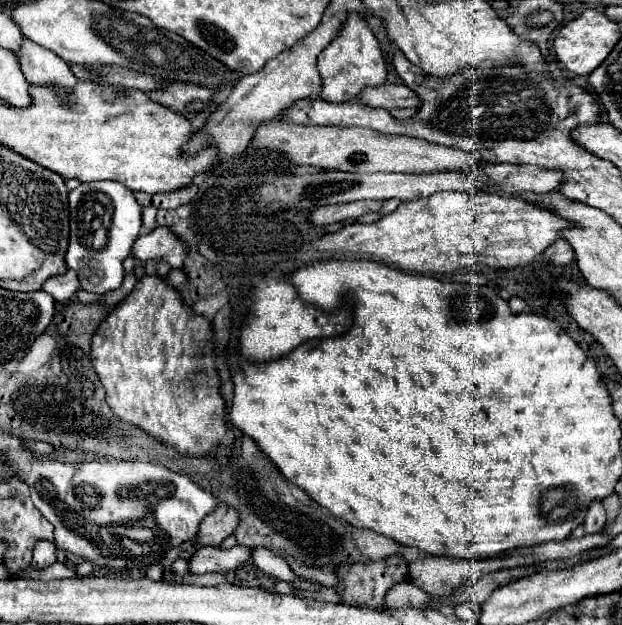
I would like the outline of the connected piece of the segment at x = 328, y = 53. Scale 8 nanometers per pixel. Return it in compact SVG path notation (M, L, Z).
M352 15L352 19L348 19L348 23L340 27L332 45L328 45L318 55L318 71L324 85L320 97L334 103L354 101L364 87L382 85L386 81L386 65L382 59L382 51L366 19L356 19L356 15Z

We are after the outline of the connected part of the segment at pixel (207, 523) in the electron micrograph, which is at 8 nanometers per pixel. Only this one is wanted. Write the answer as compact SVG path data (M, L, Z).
M218 503L216 509L204 517L204 521L200 523L200 531L198 531L198 539L200 545L220 545L228 535L232 535L236 531L240 523L240 513L236 511L236 507L228 507L226 503Z

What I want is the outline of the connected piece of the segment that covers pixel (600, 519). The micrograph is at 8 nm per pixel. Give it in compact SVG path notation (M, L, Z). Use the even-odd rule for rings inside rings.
M596 501L586 511L586 521L584 521L586 533L602 533L604 525L606 525L606 509L604 509L602 501Z

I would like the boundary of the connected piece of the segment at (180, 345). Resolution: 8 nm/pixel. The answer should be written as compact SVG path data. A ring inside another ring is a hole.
M146 275L138 281L134 291L100 323L92 339L92 363L106 389L106 401L114 415L154 435L162 443L168 443L178 453L192 457L204 457L220 445L230 447L234 443L234 435L226 429L226 403L220 395L220 377L210 353L210 323L186 307L178 291L156 275Z

